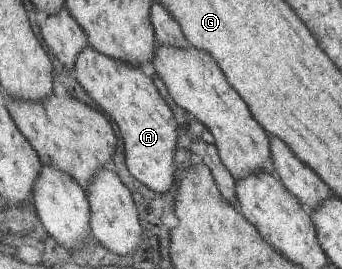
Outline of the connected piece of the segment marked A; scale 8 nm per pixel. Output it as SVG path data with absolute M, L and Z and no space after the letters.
M90 44L79 55L73 69L77 82L102 111L112 118L121 132L130 172L162 196L174 186L174 180L178 177L176 146L180 126L172 108L158 92L154 80L152 82L149 72L142 66L132 66L130 62L110 58Z

